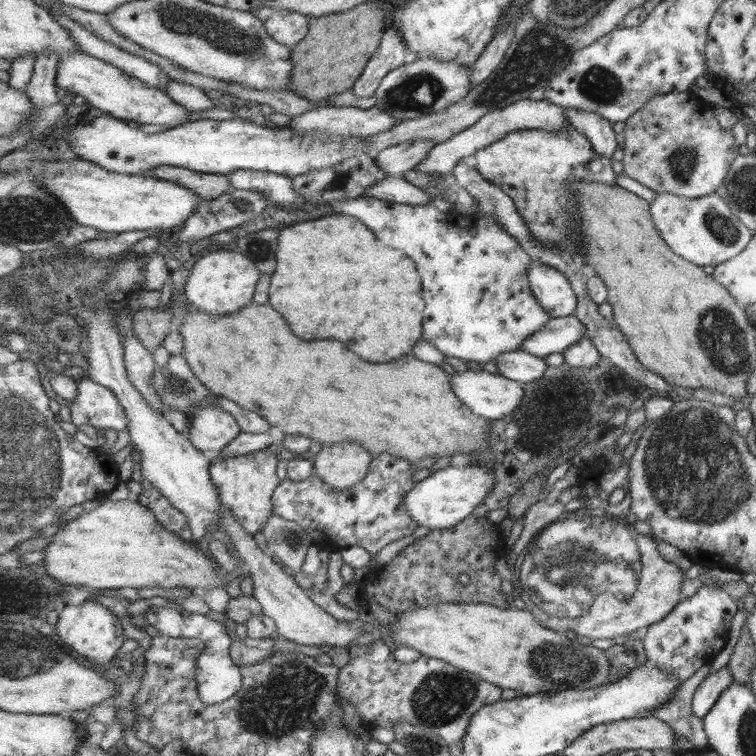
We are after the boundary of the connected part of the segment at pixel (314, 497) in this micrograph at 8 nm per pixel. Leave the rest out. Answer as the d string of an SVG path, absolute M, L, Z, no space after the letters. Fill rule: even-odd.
M379 454L374 456L372 466L364 480L345 490L331 486L328 482L320 479L317 474L311 475L304 481L285 478L275 489L273 495L274 512L304 527L305 532L308 532L312 538L313 544L321 547L325 553L330 551L341 552L342 549L361 545L375 559L387 545L401 540L405 536L411 536L417 530L417 526L420 525L409 514L406 505L406 496L416 485L416 482L413 482L414 470L411 466L413 463L409 460L401 460L401 458L391 456L391 454Z

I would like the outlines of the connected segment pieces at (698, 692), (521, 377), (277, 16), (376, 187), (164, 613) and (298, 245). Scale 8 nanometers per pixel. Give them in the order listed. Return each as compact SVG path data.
M728 666L721 667L713 673L709 673L695 689L691 699L691 712L697 718L702 718L713 706L721 691L733 681Z
M524 351L501 354L494 360L494 364L498 368L499 375L521 384L543 378L548 367L545 358Z
M278 8L272 11L271 16L264 22L271 38L281 44L294 47L301 42L309 32L310 17L293 12L286 8Z
M402 176L387 177L369 186L363 197L373 197L379 200L389 200L406 205L429 205L433 198L419 186L414 186Z
M151 606L145 612L149 624L158 629L161 634L175 638L198 638L206 644L201 661L197 665L197 682L200 699L205 704L221 704L235 696L243 686L240 667L231 660L231 644L233 640L227 634L223 623L216 622L210 615L204 615L187 610Z
M336 213L335 215L327 215L319 219L311 219L301 221L299 223L292 222L285 224L279 235L279 252L277 252L277 272L273 274L273 284L271 284L271 306L285 314L285 320L289 322L291 330L305 338L305 340L323 340L323 338L337 338L341 342L345 342L345 346L349 346L349 350L353 350L355 354L361 354L365 360L369 362L391 362L401 358L403 354L411 352L411 348L417 344L417 340L423 336L423 312L425 312L426 300L421 298L424 292L423 284L421 284L421 274L417 268L416 262L404 251L397 250L391 246L387 246L360 218Z

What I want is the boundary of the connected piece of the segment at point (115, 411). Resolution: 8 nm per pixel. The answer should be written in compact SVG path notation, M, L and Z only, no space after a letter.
M82 372L75 373L78 395L70 407L71 422L88 424L99 432L107 428L121 432L129 426L125 409L111 389L88 379Z

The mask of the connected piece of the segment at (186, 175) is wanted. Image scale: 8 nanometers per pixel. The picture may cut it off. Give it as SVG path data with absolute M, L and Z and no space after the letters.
M160 166L151 170L158 178L186 186L202 196L204 200L215 200L233 189L228 175L221 173L197 172L181 166Z

